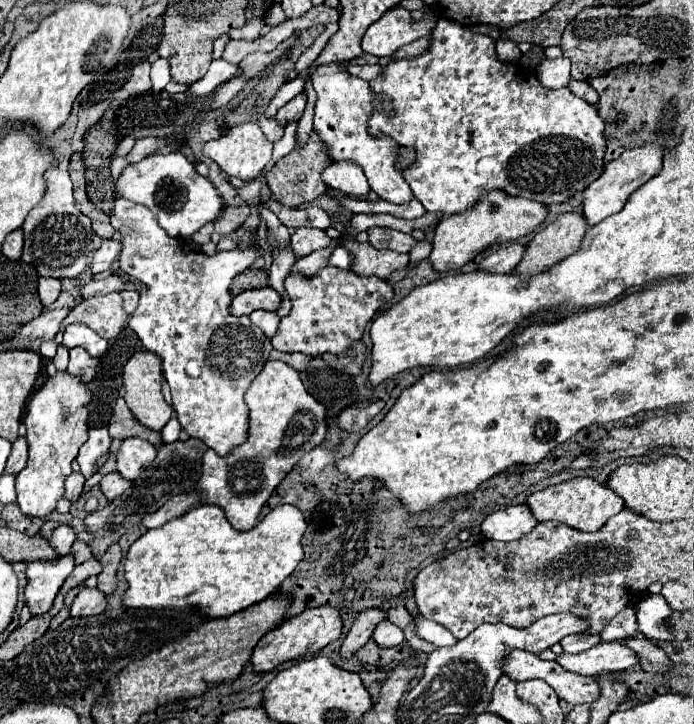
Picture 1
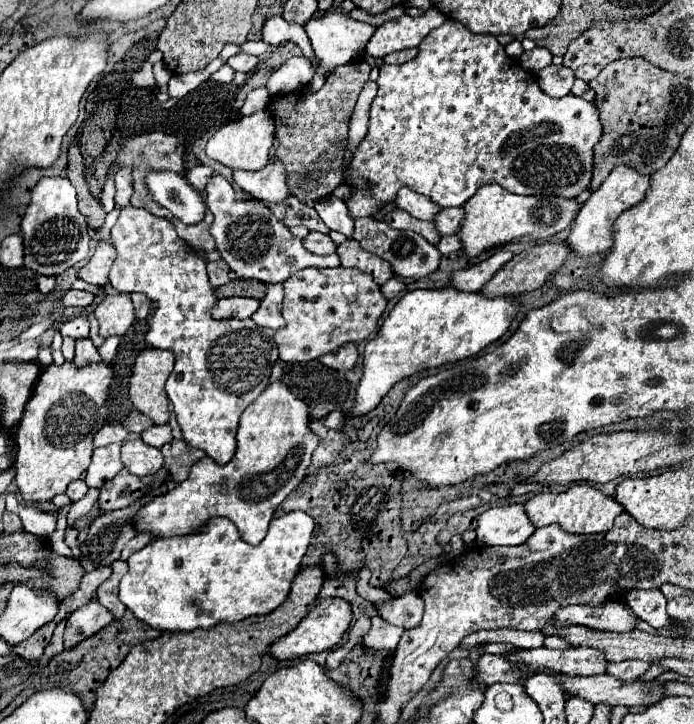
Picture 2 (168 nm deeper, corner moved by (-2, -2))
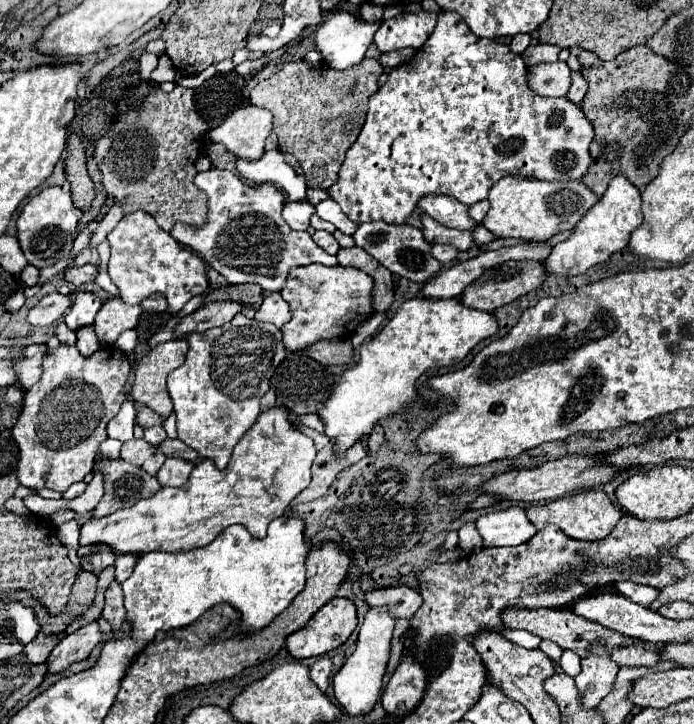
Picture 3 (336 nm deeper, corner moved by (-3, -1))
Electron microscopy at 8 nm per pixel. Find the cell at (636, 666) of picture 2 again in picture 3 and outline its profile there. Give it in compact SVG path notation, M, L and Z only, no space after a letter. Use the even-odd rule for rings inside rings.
M619 646L611 652L611 658L619 666L655 666L659 660L659 654L653 648L641 648L641 646Z

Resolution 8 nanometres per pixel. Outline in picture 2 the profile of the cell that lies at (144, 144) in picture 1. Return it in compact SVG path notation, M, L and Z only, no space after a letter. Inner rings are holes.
M132 165L118 169L114 173L114 181L116 181L116 205L124 207L130 203L132 197Z

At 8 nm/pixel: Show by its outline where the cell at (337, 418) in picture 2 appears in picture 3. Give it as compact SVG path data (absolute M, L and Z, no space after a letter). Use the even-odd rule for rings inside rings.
M317 414L297 416L297 418L295 418L295 422L303 424L303 426L309 426L309 428L313 428L313 430L317 430L317 432L323 432L323 430L325 430L325 426L323 426L323 422L319 420L319 416L317 416Z

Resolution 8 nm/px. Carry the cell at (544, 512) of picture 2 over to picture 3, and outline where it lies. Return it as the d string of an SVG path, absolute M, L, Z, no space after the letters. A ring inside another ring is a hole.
M599 488L583 490L583 492L577 492L577 494L547 502L543 506L529 506L527 508L527 518L535 524L537 530L541 530L541 528L545 528L549 524L555 524L555 526L559 526L559 530L565 536L569 536L573 540L587 540L587 542L603 540L615 528L615 524L619 522L621 516L623 516L621 508L617 504L613 504L607 498L607 494L603 490L599 490Z

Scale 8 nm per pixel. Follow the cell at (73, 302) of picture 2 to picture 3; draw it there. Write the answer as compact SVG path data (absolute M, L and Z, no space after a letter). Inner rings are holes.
M59 292L47 294L45 298L41 298L41 302L37 306L33 306L29 310L27 322L33 326L49 326L49 324L61 320L69 306L71 306L71 294L67 294L67 296L63 296Z

